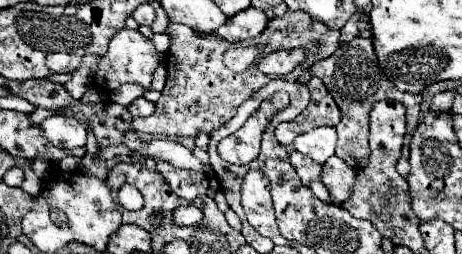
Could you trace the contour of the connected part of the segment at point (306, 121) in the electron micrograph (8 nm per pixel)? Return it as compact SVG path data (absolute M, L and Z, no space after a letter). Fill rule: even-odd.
M311 77L307 87L311 91L309 107L301 115L297 115L297 119L293 119L289 123L281 123L275 129L275 137L281 145L291 145L297 135L301 135L313 127L337 125L337 121L341 119L341 111L339 111L337 103L333 101L333 97L329 95L329 91L325 89L321 79Z

